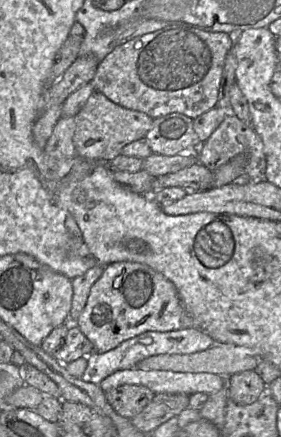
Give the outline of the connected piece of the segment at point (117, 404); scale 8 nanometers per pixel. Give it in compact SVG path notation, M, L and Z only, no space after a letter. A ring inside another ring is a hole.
M126 384L105 391L105 396L119 415L131 420L151 402L155 394L145 386Z

